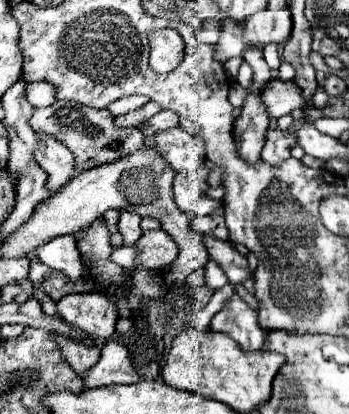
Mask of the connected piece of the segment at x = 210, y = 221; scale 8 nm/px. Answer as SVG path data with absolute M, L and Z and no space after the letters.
M220 204L212 214L198 216L190 220L190 228L200 234L210 234L218 240L228 240L228 228L224 224L224 204Z

